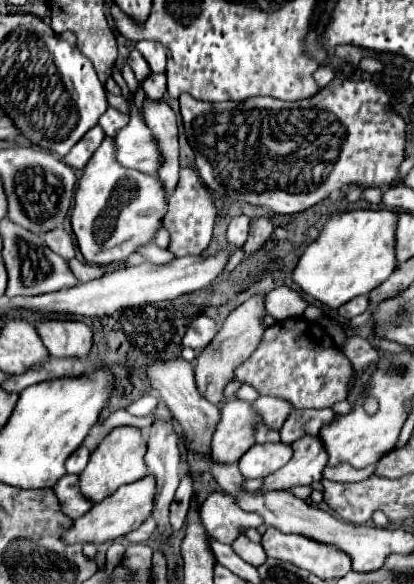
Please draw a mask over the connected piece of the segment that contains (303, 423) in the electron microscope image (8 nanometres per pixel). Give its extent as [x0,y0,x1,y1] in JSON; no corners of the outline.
[280,409,336,443]

